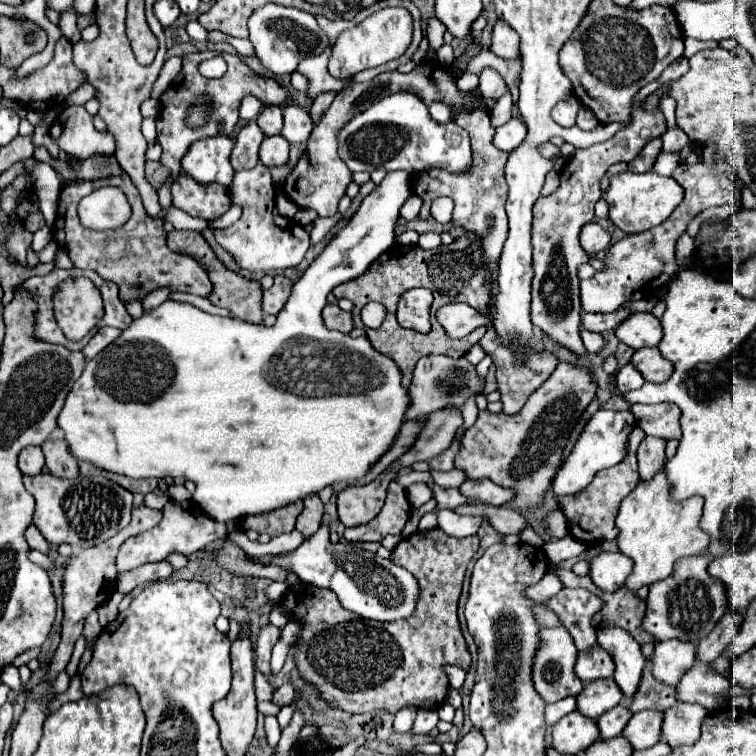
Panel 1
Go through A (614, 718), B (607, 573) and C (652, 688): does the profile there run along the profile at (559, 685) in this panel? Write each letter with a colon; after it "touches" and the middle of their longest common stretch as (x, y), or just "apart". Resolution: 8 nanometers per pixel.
A: apart
B: apart
C: apart

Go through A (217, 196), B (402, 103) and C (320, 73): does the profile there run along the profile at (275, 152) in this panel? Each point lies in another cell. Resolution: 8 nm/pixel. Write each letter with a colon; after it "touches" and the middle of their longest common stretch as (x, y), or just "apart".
A: apart
B: apart
C: apart

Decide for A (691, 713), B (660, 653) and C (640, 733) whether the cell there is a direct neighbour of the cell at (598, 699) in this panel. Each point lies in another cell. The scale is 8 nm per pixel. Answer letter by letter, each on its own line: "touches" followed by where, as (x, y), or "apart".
A: apart
B: apart
C: apart

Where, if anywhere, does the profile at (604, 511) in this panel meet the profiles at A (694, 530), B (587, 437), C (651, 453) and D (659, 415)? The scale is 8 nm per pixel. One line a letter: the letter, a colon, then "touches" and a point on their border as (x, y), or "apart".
A: touches (618, 511)
B: touches (601, 470)
C: touches (637, 459)
D: touches (641, 429)

